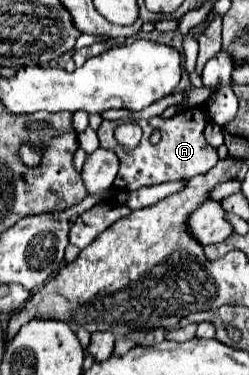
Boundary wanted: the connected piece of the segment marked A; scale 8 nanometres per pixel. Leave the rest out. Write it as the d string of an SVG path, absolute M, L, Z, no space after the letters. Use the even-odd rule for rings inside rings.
M189 107L189 109L183 109L183 111L185 113L179 113L171 119L165 119L161 115L151 117L151 119L143 119L143 139L141 139L139 147L131 153L125 153L113 137L113 131L119 125L119 121L103 121L101 123L101 127L97 129L101 147L113 149L117 153L119 161L121 161L119 175L117 175L117 181L115 181L117 189L131 191L131 189L139 189L139 187L145 187L145 185L159 185L159 183L165 183L165 181L189 179L193 175L209 171L219 161L215 147L211 147L203 137L203 129L207 125L207 111L203 111L201 107ZM151 129L161 129L163 137L157 145L149 143Z

